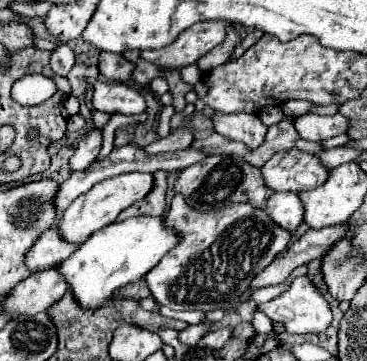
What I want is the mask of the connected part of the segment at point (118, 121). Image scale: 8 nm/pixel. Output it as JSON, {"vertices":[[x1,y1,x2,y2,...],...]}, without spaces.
{"vertices":[[143,112,143,114,135,116,113,114,113,116,111,116,111,120,107,122,107,126,103,128,103,132,105,132,105,144,103,144,103,148,101,148,101,154,99,154,97,158,105,158,105,154,109,154,109,152,113,150,113,132,115,132,117,128,137,123,144,123,146,119,147,119,146,112]]}

